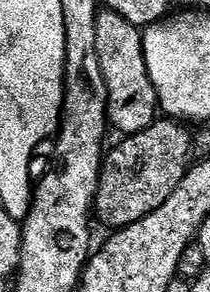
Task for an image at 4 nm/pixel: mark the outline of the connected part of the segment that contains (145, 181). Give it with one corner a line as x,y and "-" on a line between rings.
161,116
143,132
122,137
120,141
104,155
97,195
93,197
96,221
98,218
106,222
109,228
143,220
143,216
155,212
179,188
191,165
194,131
184,121

